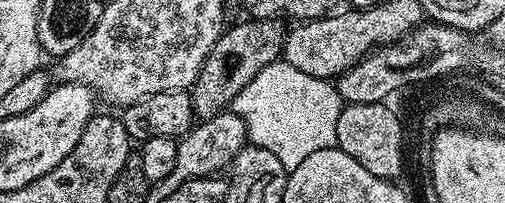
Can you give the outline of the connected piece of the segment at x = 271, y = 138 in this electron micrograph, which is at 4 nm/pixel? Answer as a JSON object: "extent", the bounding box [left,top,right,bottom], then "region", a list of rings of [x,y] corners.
{"extent":[231,60,341,172],"region":[[[284,60],[265,66],[234,98],[231,110],[239,115],[247,130],[248,141],[275,155],[288,172],[295,169],[315,150],[337,145],[341,96],[332,81],[304,74]]]}

